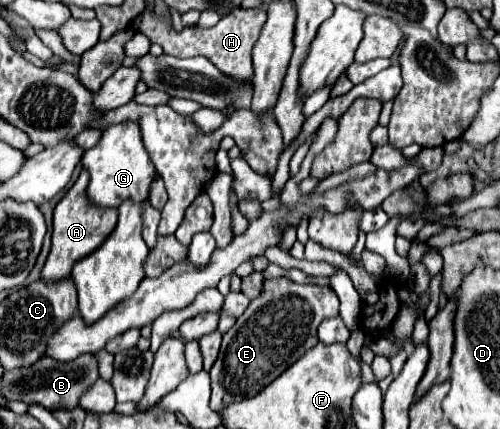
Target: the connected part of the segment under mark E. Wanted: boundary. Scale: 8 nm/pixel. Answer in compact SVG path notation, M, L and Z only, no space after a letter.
M288 277L264 281L258 297L254 297L248 309L238 317L234 327L224 333L220 355L210 369L212 377L212 411L220 411L226 403L252 397L292 361L300 359L310 347L318 343L316 329L326 317L340 315L340 299L330 287L298 285Z

